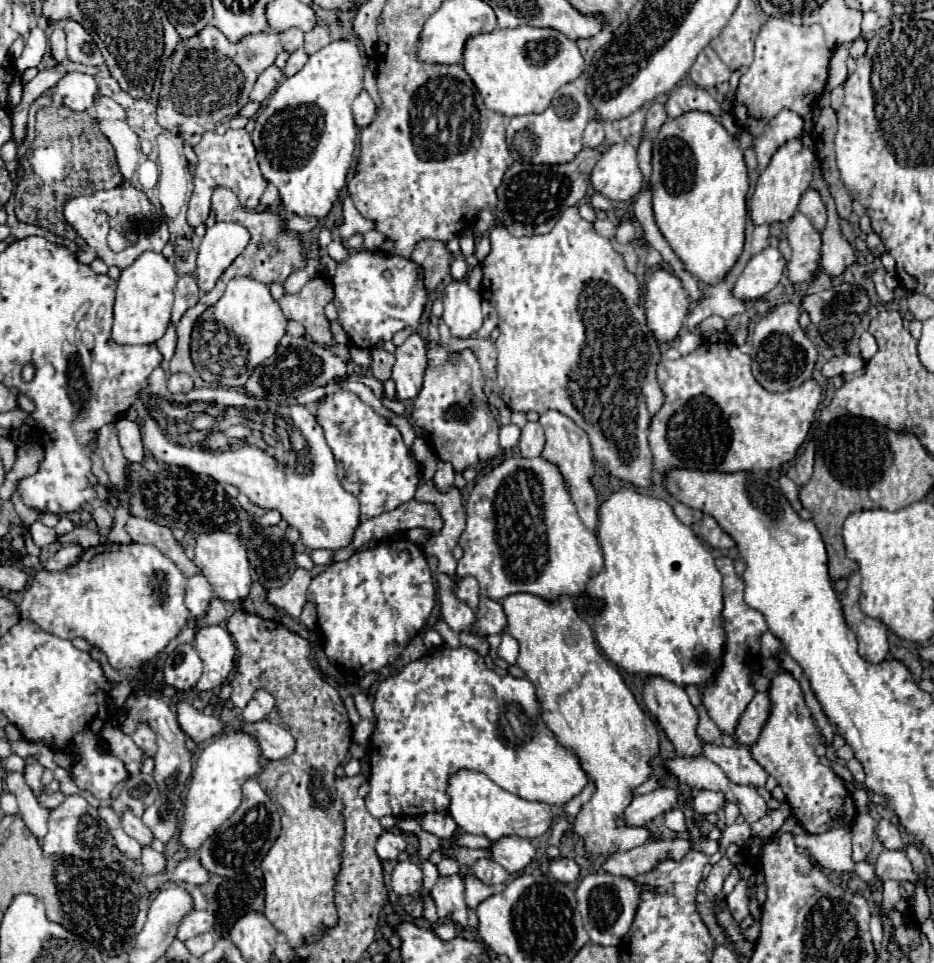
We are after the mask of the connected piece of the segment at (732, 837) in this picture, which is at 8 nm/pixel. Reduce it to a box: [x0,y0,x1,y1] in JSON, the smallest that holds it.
[709,822,751,865]

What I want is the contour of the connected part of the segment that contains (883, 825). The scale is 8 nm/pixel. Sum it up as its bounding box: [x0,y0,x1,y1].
[877,819,903,849]

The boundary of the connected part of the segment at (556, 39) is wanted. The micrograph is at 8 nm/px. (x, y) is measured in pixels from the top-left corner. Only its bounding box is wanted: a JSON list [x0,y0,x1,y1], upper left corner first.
[463,25,585,117]

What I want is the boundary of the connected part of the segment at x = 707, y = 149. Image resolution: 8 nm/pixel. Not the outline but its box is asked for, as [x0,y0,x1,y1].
[651,111,749,285]

